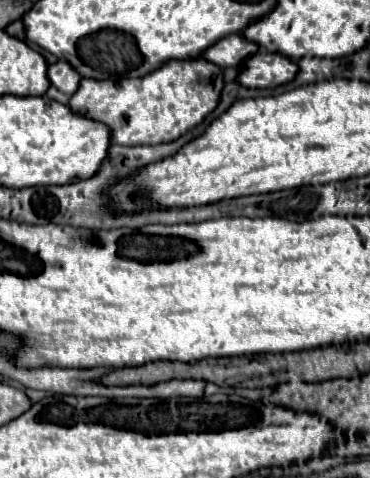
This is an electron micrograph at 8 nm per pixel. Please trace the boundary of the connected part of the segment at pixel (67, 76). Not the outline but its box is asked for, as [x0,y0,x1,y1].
[47,61,81,95]

